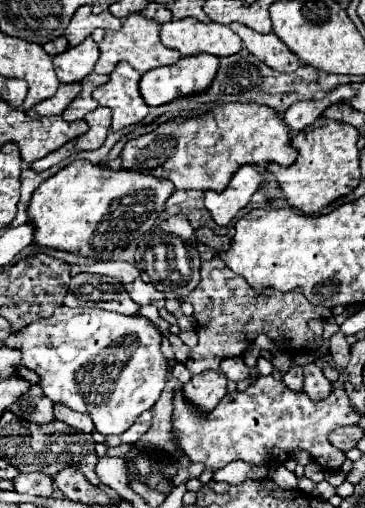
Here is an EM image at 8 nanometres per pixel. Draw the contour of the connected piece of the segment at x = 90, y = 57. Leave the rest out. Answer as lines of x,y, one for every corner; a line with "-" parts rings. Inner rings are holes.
85,38
81,44
67,48
65,52
53,56
53,66
61,82
81,82
95,66
99,58
99,48
93,38

